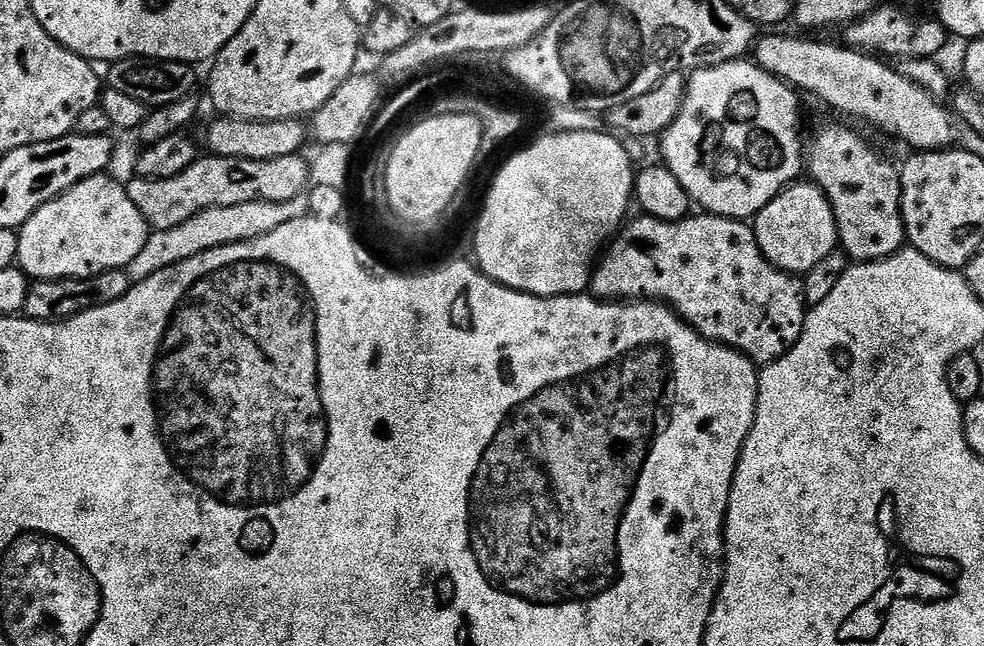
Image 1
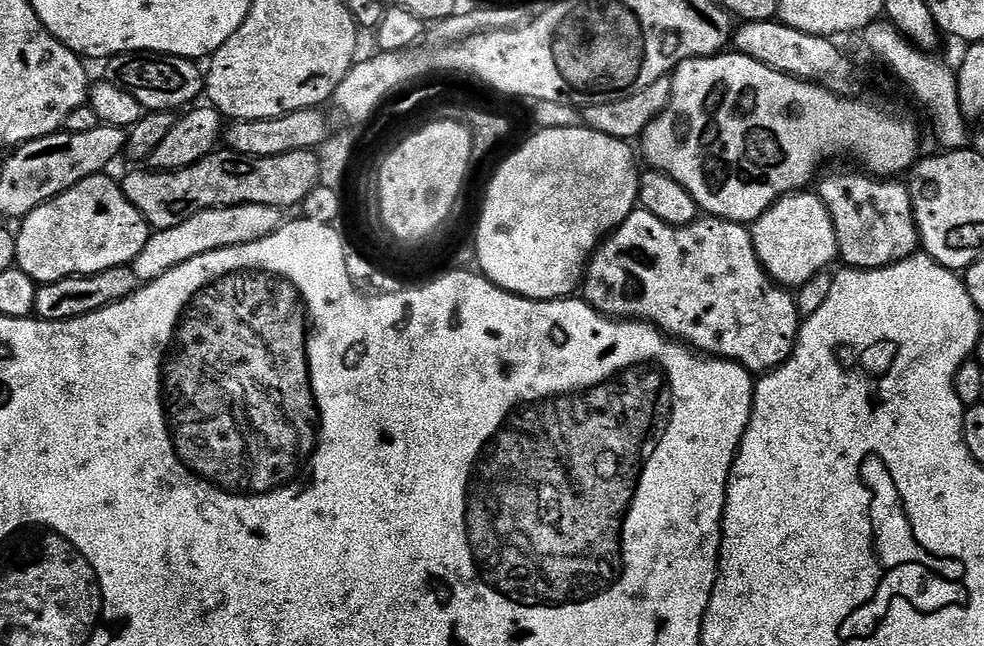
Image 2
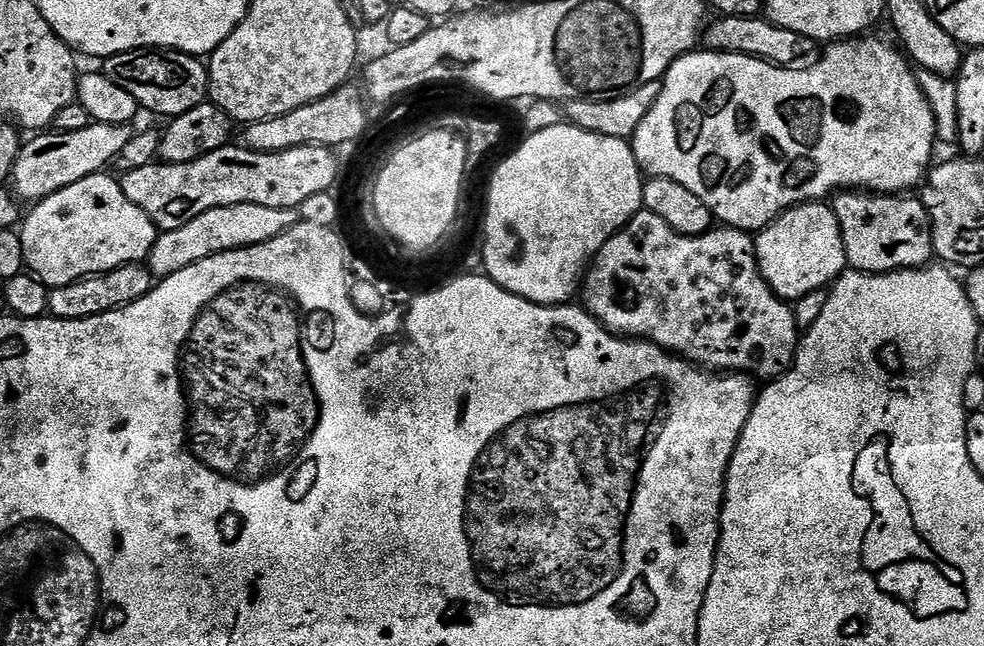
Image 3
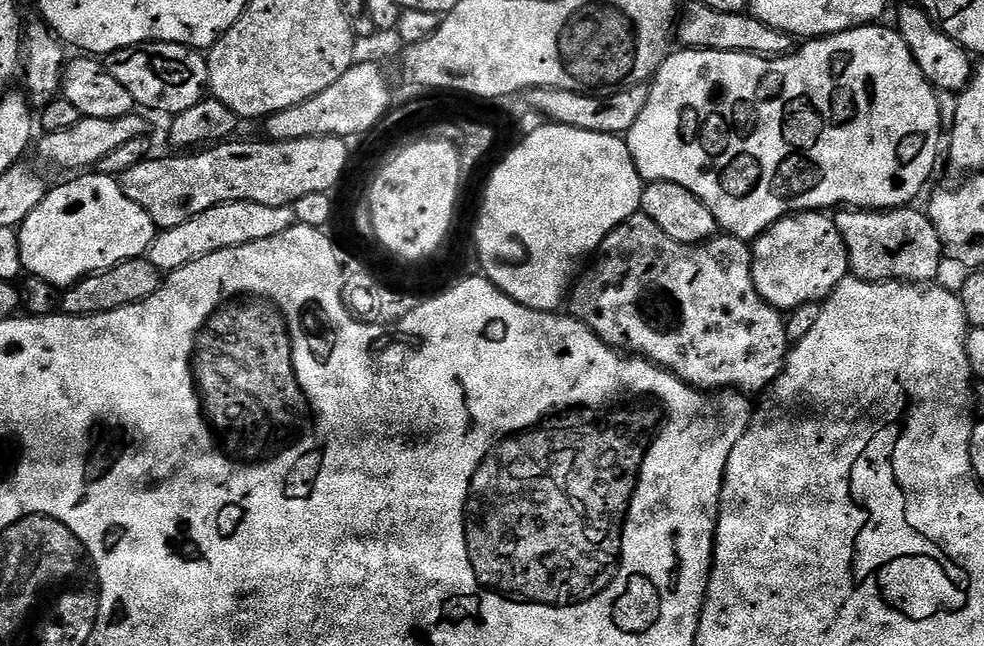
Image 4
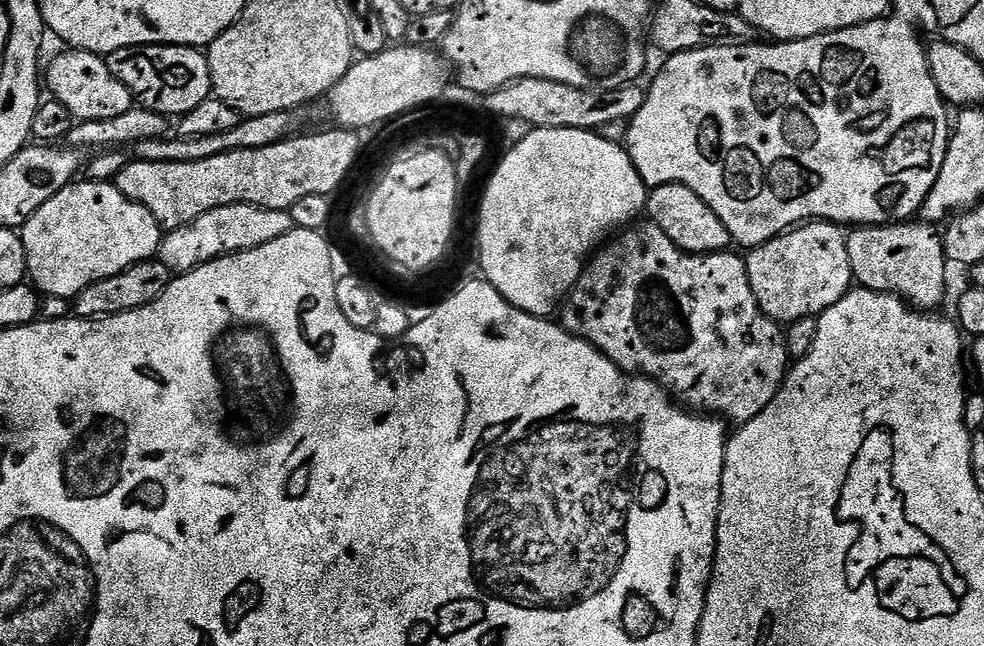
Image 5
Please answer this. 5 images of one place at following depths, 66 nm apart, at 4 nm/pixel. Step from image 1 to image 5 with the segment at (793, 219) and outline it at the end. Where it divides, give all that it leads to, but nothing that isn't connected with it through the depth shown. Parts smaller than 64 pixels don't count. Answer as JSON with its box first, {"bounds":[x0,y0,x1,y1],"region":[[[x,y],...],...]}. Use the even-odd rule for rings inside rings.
{"bounds":[747,222,853,326],"region":[[[808,222],[797,226],[781,236],[775,236],[765,244],[747,253],[748,277],[750,290],[754,290],[754,298],[764,314],[781,326],[787,326],[796,320],[804,320],[808,316],[819,317],[834,302],[838,302],[853,287],[850,270],[850,254],[846,232],[839,224],[831,222]]]}

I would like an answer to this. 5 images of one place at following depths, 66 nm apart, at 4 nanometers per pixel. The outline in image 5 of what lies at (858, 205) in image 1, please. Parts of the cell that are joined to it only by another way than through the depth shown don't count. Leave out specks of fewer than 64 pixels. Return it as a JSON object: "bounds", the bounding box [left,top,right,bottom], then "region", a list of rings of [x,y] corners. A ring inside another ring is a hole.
{"bounds":[847,222,949,310],"region":[[[897,222],[856,226],[847,233],[848,253],[852,279],[859,287],[872,292],[888,292],[898,296],[905,304],[917,310],[936,310],[944,300],[944,287],[948,284],[949,261],[944,254],[941,233],[927,222]]]}

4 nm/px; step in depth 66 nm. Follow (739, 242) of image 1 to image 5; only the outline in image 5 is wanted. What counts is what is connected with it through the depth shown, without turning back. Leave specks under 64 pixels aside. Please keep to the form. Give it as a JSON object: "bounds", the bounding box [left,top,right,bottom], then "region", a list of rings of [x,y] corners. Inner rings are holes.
{"bounds":[558,223,790,426],"region":[[[633,223],[627,230],[621,231],[615,239],[605,243],[589,259],[584,273],[578,278],[578,282],[563,301],[562,311],[559,313],[561,316],[558,316],[559,323],[567,332],[572,332],[575,336],[580,336],[594,345],[603,356],[610,358],[610,362],[617,364],[620,371],[631,372],[637,376],[646,376],[649,380],[656,381],[663,388],[667,388],[673,397],[683,401],[689,409],[699,410],[701,413],[711,414],[728,422],[733,420],[733,425],[736,426],[748,424],[758,414],[762,414],[762,410],[766,410],[766,406],[770,406],[772,399],[780,393],[780,385],[784,383],[784,377],[787,376],[790,367],[790,357],[786,350],[781,325],[764,314],[754,298],[754,290],[750,290],[750,278],[748,277],[748,265],[745,257],[743,255],[735,256],[735,251],[732,250],[689,254],[683,252],[681,248],[676,248],[674,242],[670,242],[670,238],[666,238],[666,234],[662,234],[662,230],[658,230],[656,224],[640,223]]]}

